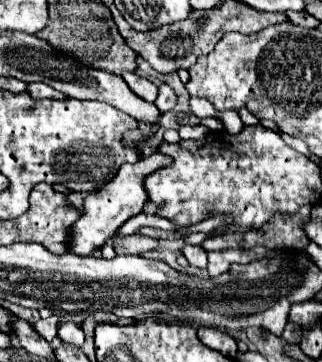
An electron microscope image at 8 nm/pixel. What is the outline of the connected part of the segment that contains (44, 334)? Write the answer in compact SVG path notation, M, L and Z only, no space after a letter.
M52 314L50 318L40 318L36 324L34 324L34 330L40 334L40 338L44 338L46 342L52 342L56 338L56 332L58 332L58 316Z

